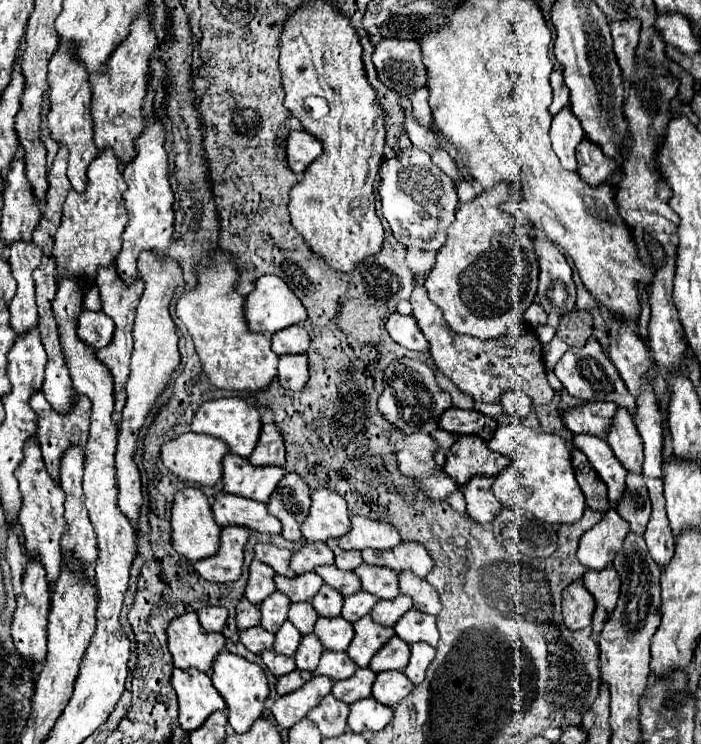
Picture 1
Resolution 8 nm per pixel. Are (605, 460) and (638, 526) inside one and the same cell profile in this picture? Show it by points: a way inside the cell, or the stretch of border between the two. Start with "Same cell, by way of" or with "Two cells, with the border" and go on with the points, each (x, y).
Two cells, with the border (615, 507), (619, 505), (620, 500), (623, 499), (623, 493), (625, 490), (625, 477), (627, 472)

